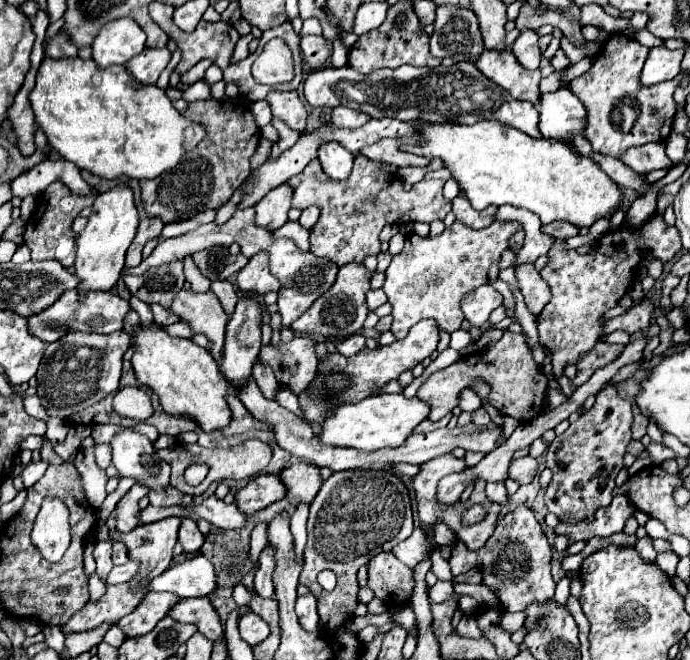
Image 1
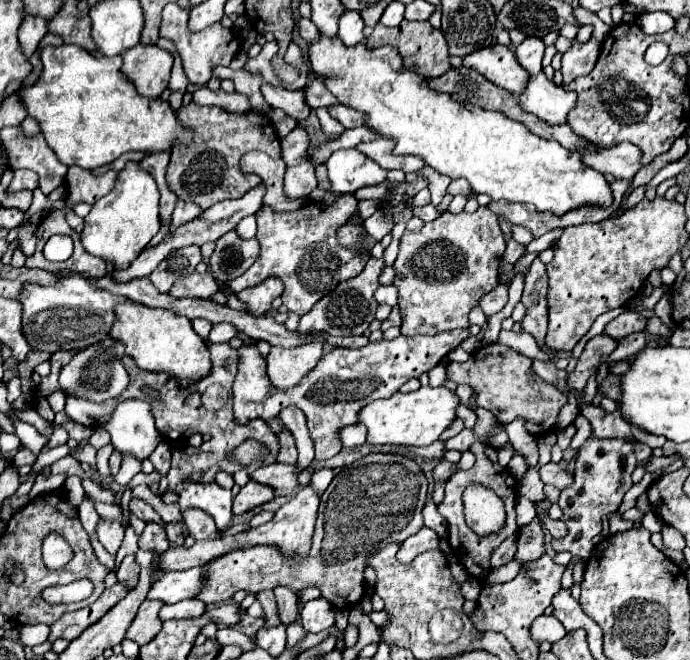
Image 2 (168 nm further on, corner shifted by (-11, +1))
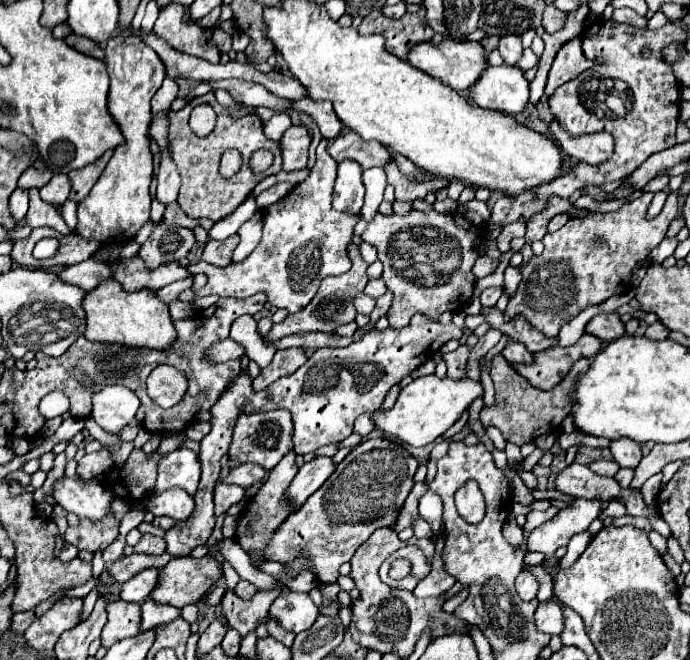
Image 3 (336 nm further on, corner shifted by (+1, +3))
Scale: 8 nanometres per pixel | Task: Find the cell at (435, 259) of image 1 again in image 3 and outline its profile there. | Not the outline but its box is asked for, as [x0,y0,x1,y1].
[362,211,484,329]

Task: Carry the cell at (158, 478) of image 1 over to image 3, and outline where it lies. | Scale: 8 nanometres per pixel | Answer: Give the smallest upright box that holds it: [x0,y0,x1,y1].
[92,385,140,435]

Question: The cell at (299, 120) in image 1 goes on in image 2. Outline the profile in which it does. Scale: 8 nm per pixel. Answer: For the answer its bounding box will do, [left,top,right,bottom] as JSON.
[262,83,310,119]

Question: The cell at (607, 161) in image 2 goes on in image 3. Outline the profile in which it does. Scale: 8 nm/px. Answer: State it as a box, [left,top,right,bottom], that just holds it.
[550,121,614,165]

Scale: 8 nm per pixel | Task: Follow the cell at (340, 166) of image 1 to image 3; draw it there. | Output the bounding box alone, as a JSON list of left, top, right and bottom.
[334,159,364,215]

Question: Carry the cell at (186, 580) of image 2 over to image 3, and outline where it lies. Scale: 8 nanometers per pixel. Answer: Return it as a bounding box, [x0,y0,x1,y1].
[120,569,160,603]

